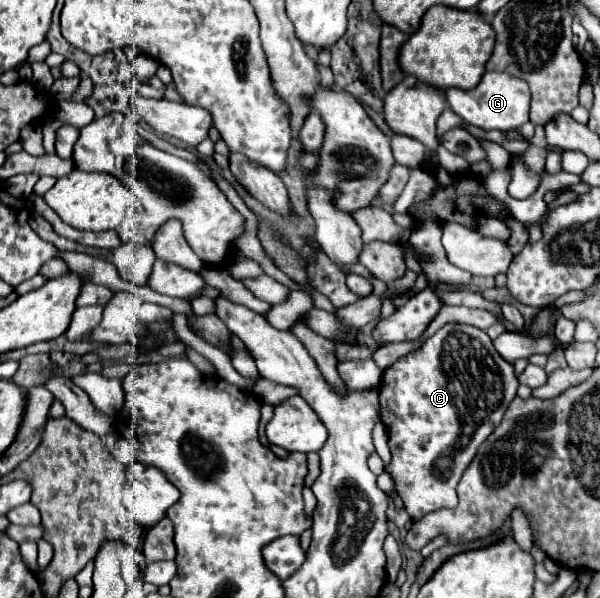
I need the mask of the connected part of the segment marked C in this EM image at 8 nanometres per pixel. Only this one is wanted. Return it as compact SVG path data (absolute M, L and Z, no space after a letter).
M458 322L444 324L422 348L398 358L384 370L380 382L380 408L382 424L388 432L388 448L392 452L392 462L386 466L386 472L392 476L396 492L412 520L440 508L456 508L456 486L464 470L476 456L478 446L500 424L516 390L518 380L514 376L514 366L494 350L488 334L476 326Z

